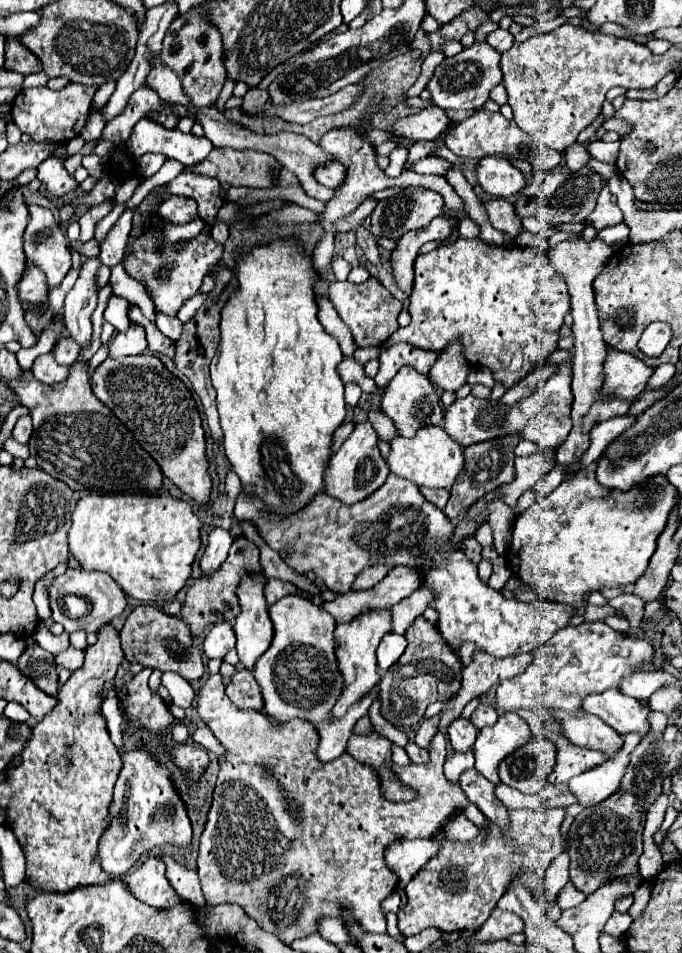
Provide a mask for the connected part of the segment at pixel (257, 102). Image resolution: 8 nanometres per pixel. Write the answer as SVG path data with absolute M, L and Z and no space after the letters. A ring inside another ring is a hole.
M250 88L246 92L246 96L242 98L242 106L240 108L244 112L254 114L254 112L262 112L262 106L266 106L266 102L268 102L268 92L266 90L262 90L262 88Z

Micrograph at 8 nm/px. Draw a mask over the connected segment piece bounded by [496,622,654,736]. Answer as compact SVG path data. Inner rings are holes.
M604 622L566 626L540 646L534 662L522 674L498 684L496 706L504 712L514 712L516 708L530 710L550 732L564 736L556 710L566 710L570 714L582 712L582 698L586 698L586 694L602 694L610 688L620 690L622 678L640 672L640 668L652 660L654 646L648 640L618 634Z

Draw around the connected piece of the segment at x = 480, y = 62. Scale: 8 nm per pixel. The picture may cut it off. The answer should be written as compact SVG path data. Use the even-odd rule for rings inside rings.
M472 44L464 52L446 58L442 64L436 66L432 80L428 82L428 90L432 100L438 108L452 108L452 110L480 110L488 98L490 90L502 82L502 70L498 70L500 54L490 44Z

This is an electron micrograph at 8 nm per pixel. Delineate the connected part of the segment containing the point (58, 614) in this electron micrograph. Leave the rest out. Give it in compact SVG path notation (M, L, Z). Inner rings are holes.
M68 568L50 586L50 606L52 606L52 618L54 618L54 622L60 622L68 634L76 632L76 630L94 632L94 630L102 628L104 624L110 624L112 618L116 618L116 616L120 616L124 612L124 608L126 608L126 594L118 586L118 582L114 582L114 578L110 578L104 572L86 572L84 568L76 568L76 570ZM66 594L76 594L76 596L86 598L88 602L92 602L92 610L84 618L76 618L76 620L68 618L64 614L64 602L62 602Z

